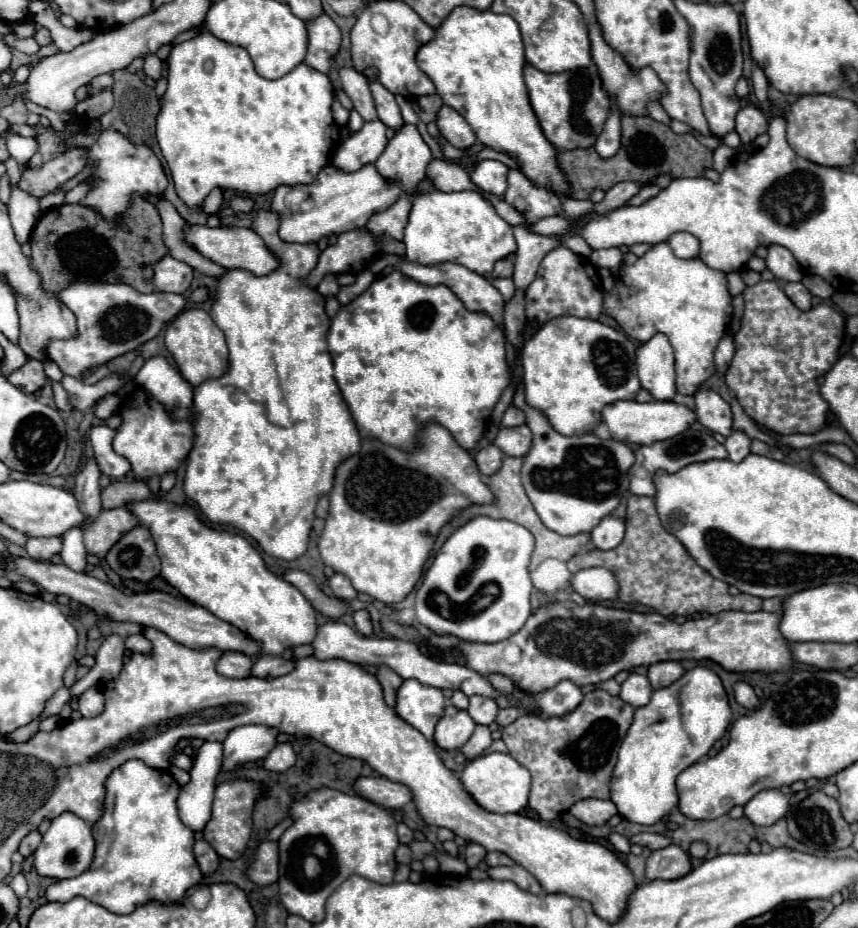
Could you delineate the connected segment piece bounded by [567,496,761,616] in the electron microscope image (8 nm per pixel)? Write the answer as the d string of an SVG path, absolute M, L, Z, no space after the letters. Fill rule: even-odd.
M629 496L627 500L627 534L623 542L613 550L591 550L579 552L569 562L567 568L571 572L579 572L581 568L607 568L617 584L617 602L621 604L641 604L653 608L663 616L691 616L695 612L719 614L723 610L743 610L757 612L761 610L761 598L749 594L729 594L729 586L723 580L713 578L707 570L703 570L687 552L687 548L667 532L655 508L655 500L647 496Z

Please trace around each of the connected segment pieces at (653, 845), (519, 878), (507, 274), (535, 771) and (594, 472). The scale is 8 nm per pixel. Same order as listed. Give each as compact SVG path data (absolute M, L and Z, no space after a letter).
M637 834L637 836L633 836L631 838L631 844L641 844L641 846L645 846L645 848L649 848L649 850L659 850L659 848L665 848L665 846L669 846L669 844L673 844L671 842L671 838L669 836L665 836L665 834Z
M515 864L515 866L497 866L497 868L489 868L487 870L489 878L493 880L511 880L515 882L521 890L527 890L527 892L533 892L533 894L541 894L543 888L541 884L537 882L537 878L533 874L529 874L523 866Z
M505 258L505 260L499 260L491 272L489 278L511 278L513 276L513 260L511 258Z
M593 690L585 694L577 710L563 718L543 722L533 714L523 714L501 730L509 754L531 772L529 808L533 808L541 820L551 822L585 798L609 798L607 782L615 766L619 742L633 722L633 712L635 708L627 706L621 698L605 690Z
M521 388L513 404L525 412L527 426L533 432L533 446L523 458L521 482L541 522L563 536L591 532L603 516L617 508L619 498L627 494L627 470L635 462L633 450L619 440L601 440L595 434L563 436L555 432L539 410L525 404Z

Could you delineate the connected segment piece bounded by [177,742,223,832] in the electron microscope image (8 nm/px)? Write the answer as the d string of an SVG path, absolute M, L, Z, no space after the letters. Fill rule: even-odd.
M205 742L199 748L191 770L191 782L181 788L179 816L191 830L203 830L211 818L211 804L215 792L215 778L221 772L223 744Z

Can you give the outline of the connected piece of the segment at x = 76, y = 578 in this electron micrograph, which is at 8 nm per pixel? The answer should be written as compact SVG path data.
M13 558L11 568L17 570L17 574L31 578L37 582L41 588L45 588L51 594L65 594L91 610L95 610L99 616L107 616L111 620L129 620L137 622L141 626L151 626L161 632L165 632L171 640L189 646L189 648L205 648L213 646L219 650L231 650L231 652L243 652L247 656L259 656L259 644L249 640L241 630L235 626L219 620L205 608L189 602L187 598L175 598L165 592L141 592L141 594L125 594L119 588L115 588L109 582L101 582L85 572L73 572L63 564L53 564L53 562L39 562L31 558Z

